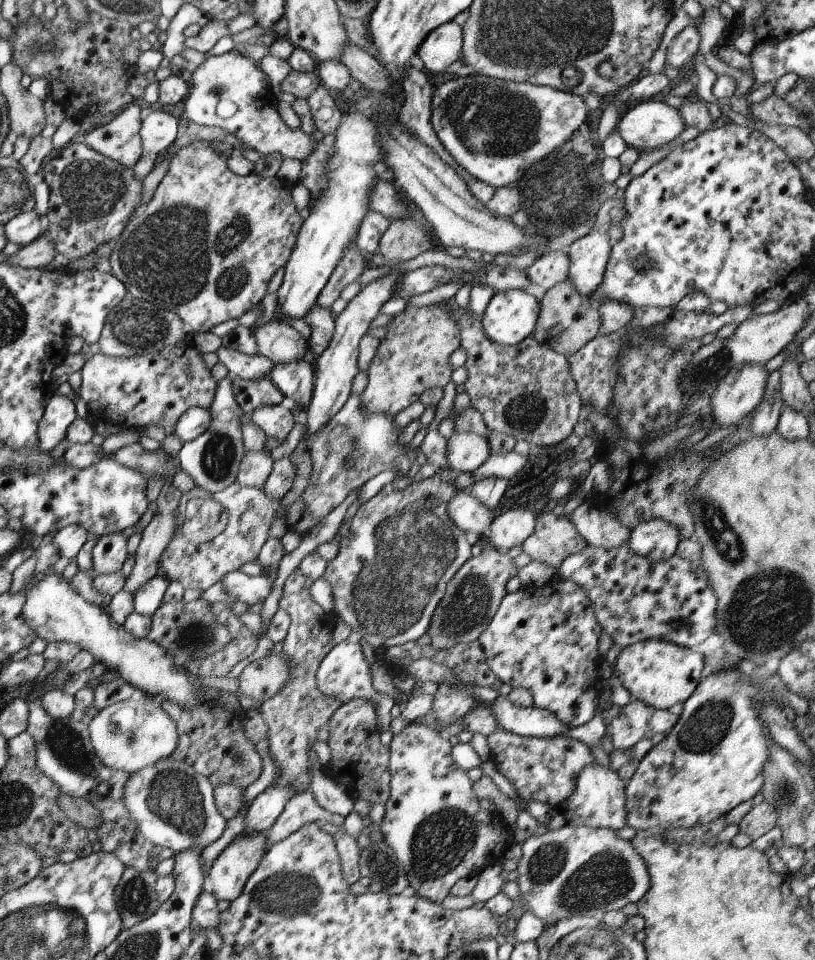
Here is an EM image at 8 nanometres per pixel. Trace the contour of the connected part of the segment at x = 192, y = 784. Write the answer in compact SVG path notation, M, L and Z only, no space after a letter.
M169 757L164 758L139 772L129 773L129 778L123 786L123 804L126 808L124 813L135 824L134 830L139 832L146 841L170 850L173 855L189 848L203 850L205 846L217 840L225 830L226 820L217 812L213 802L213 787L208 779L196 772L189 764L177 762L173 758L171 760Z

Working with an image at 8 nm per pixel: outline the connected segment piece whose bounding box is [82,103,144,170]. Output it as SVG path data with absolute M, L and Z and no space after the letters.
M128 104L107 124L95 125L82 139L96 153L132 170L142 153L139 129L143 115L139 106Z

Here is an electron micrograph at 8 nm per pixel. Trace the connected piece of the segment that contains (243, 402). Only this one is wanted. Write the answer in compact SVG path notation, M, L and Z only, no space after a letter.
M265 376L257 378L257 380L243 380L233 377L231 394L242 410L243 416L247 417L250 417L255 408L275 406L284 397L270 379Z

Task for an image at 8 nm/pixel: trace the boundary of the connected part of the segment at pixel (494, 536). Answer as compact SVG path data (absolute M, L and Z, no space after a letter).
M511 508L493 517L485 534L495 549L505 553L513 546L519 546L533 532L535 519L535 511Z

